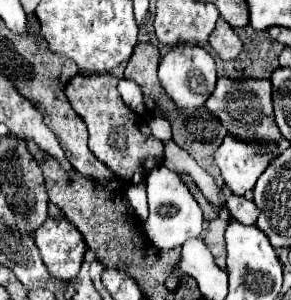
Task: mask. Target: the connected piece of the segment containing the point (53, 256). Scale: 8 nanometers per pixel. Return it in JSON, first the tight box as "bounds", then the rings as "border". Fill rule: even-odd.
{"bounds":[33,218,87,280],"border":[[[47,218],[33,234],[47,270],[59,280],[77,276],[87,250],[81,232],[67,218]]]}

